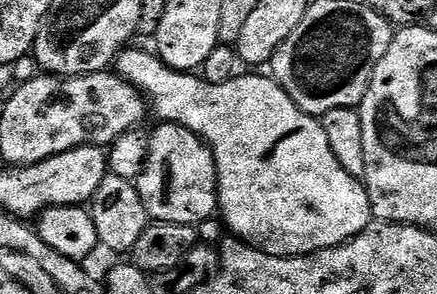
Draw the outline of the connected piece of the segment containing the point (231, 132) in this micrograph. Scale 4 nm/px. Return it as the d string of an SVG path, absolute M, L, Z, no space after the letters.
M128 46L119 53L117 57L118 75L130 80L140 90L151 88L149 104L153 112L160 116L158 119L168 124L179 124L183 128L189 129L193 134L200 136L203 143L211 149L215 159L215 169L221 177L218 211L221 216L223 212L223 220L227 223L227 228L231 231L228 233L232 237L244 240L247 244L261 249L262 252L270 256L310 256L312 252L320 252L323 248L335 248L338 244L346 244L348 240L353 240L356 236L361 235L366 230L367 225L372 223L371 203L367 197L366 187L360 181L354 180L343 169L341 162L337 162L337 158L333 158L333 150L329 150L329 138L325 138L322 123L316 117L310 116L309 113L302 112L293 102L293 98L289 98L286 90L270 75L241 76L241 74L235 74L231 80L221 82L220 85L208 84L198 75L189 72L177 72L174 68L168 68L154 51L142 52L141 49L135 47Z

